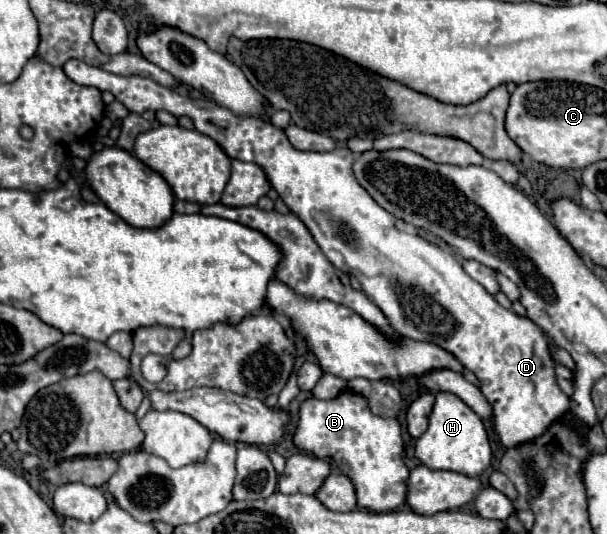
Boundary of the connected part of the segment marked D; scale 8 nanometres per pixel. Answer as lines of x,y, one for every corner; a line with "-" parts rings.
75,58
69,60
63,66
63,70
77,84
93,86
101,92
109,90
121,104
125,104
129,112
143,114
145,110
153,110
153,112
167,110
173,116
189,116
195,124
195,130
213,138
229,158
259,164
265,170
271,186
283,198
283,202
309,228
309,232
313,234
323,254
329,258
329,262
339,270
353,274
361,282
363,292
381,308
381,312
387,316
389,324
397,334
441,346
479,378
481,392
493,406
495,430
507,448
539,438
543,432
547,432
547,428
557,418
565,416
565,412
569,410
569,396
559,388
555,378
555,358
551,350
551,338
531,318
519,316
513,310
505,310
479,282
475,282
471,276
463,272
459,260
451,250
443,250
441,246
417,234
399,232
395,228
395,218
387,210
379,208
379,204
375,204
375,200
371,200
371,196
355,180
351,170
355,156
351,150
335,148
333,152
301,152
293,148
285,132
273,126
269,120
239,118
227,108
221,108
211,100
209,100
209,108
203,108
199,106
199,102
193,102
191,98
183,98
171,88
165,88
149,78
117,76

